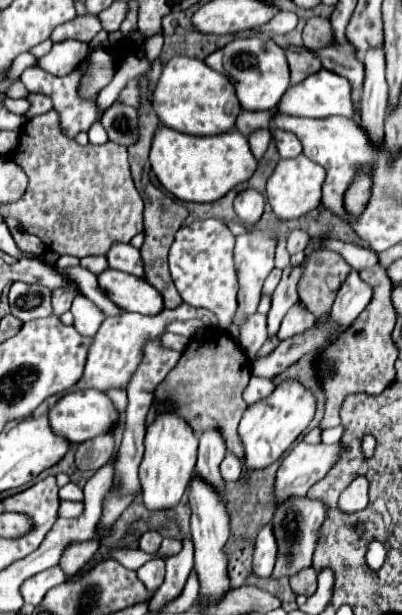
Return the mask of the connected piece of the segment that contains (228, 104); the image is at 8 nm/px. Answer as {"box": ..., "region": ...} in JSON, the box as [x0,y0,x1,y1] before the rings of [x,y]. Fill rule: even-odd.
{"box":[152,57,242,137],"region":[[[172,57],[164,65],[160,85],[156,85],[152,107],[160,117],[162,125],[172,127],[180,133],[200,135],[200,137],[232,131],[238,115],[242,113],[242,105],[236,97],[236,89],[232,81],[226,75],[208,69],[204,61],[190,57]]]}

